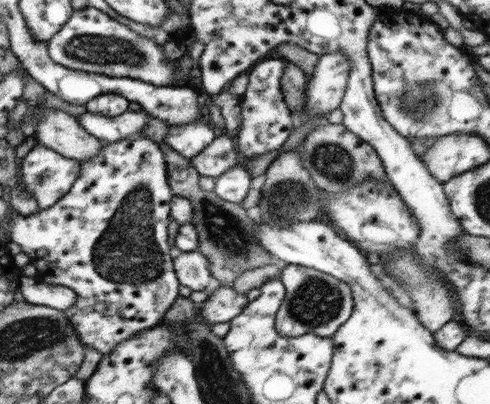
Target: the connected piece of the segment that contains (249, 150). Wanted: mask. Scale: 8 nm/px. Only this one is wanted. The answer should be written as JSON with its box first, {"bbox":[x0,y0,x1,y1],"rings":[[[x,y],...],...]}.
{"bbox":[235,58,294,160],"rings":[[[284,58],[266,59],[261,60],[251,67],[250,74],[248,74],[249,81],[247,89],[240,97],[242,126],[240,132],[235,137],[238,138],[238,146],[236,149],[243,160],[249,160],[264,153],[274,154],[276,150],[280,151],[282,144],[286,142],[286,139],[294,130],[294,118],[286,104],[285,98],[283,97],[283,90],[281,89],[281,78],[283,77],[285,64],[287,64],[287,61]]]}

